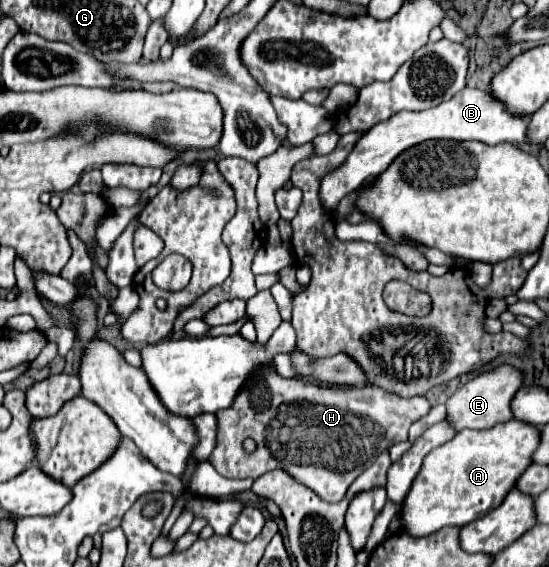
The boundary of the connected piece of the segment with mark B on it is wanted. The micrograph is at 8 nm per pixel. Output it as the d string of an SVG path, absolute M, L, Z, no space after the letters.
M470 87L462 89L462 93L456 93L450 101L446 101L434 109L426 109L426 111L418 111L418 113L414 113L414 111L396 113L390 119L380 121L374 127L370 127L356 141L356 145L350 151L350 155L346 157L346 161L322 177L322 181L320 181L322 207L326 207L330 215L334 215L342 197L356 191L364 183L366 177L382 173L382 169L386 169L386 165L390 165L390 161L394 161L394 157L398 153L402 153L402 149L408 149L410 145L418 145L426 139L454 139L454 141L474 139L474 141L482 141L486 145L496 145L500 141L524 145L524 143L528 143L526 141L526 125L528 125L528 117L514 117L514 115L506 113L502 109L502 103L494 101L486 91L470 89Z

